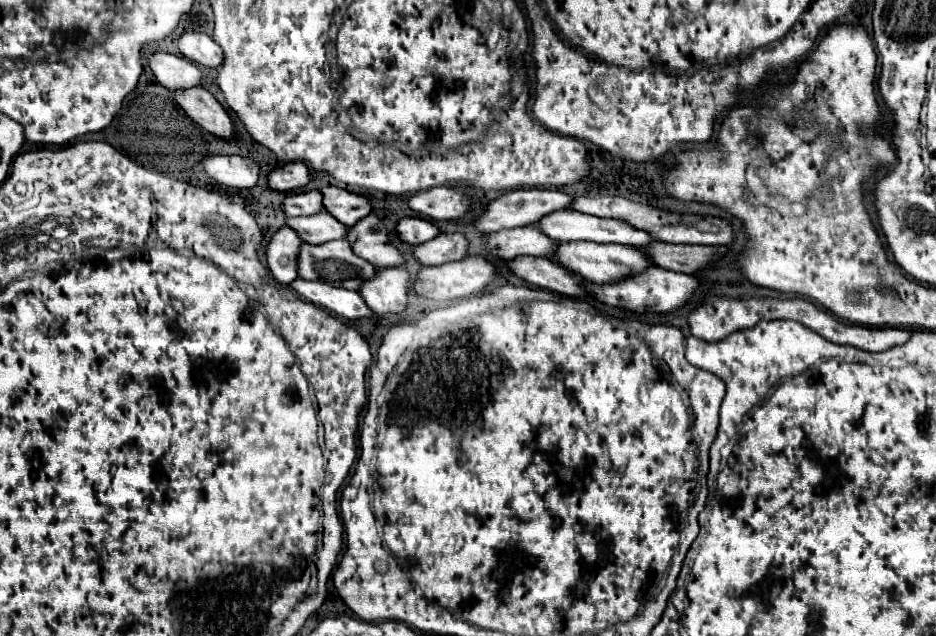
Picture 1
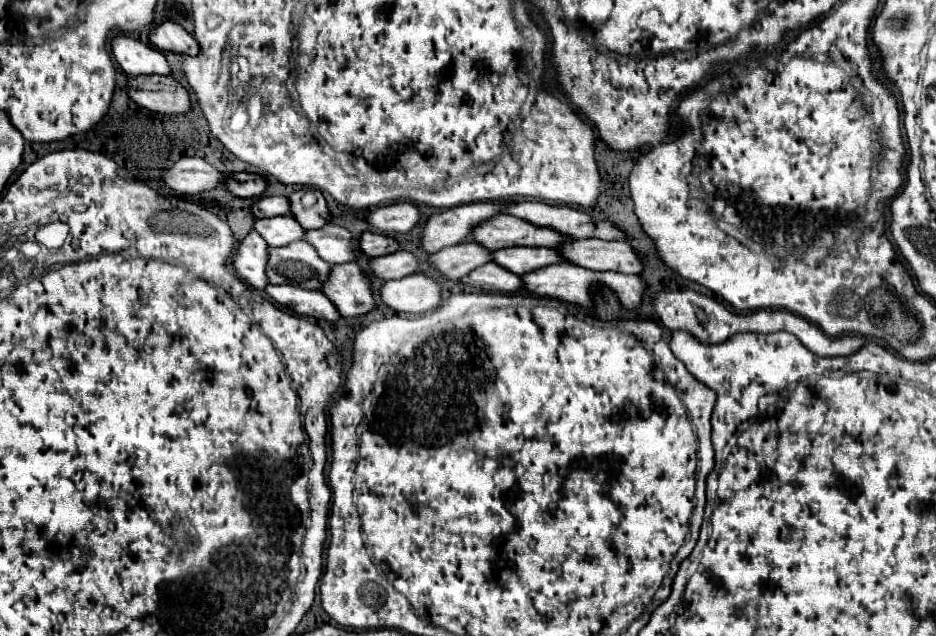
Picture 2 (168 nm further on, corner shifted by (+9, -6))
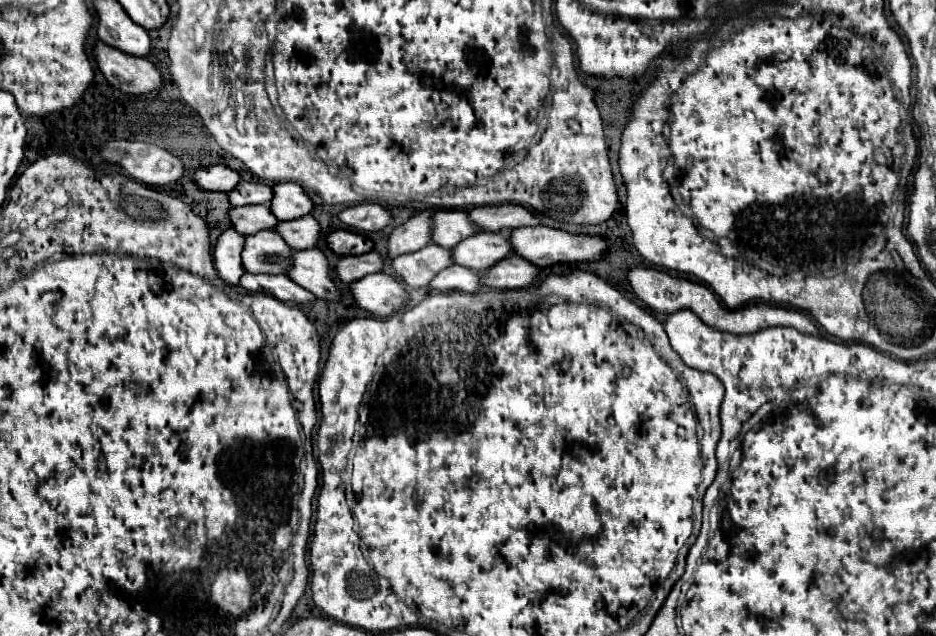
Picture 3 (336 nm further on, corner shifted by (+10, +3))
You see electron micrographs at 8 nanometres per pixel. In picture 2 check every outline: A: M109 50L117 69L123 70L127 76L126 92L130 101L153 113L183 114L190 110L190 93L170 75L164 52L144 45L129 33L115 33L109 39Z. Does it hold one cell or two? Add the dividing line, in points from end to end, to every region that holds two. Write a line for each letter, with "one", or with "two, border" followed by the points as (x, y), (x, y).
A: two, border (169, 75), (154, 73), (130, 75), (127, 77)

